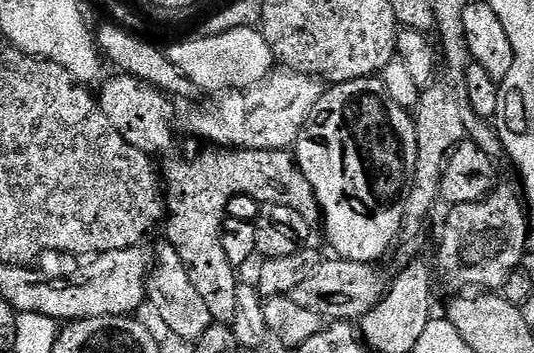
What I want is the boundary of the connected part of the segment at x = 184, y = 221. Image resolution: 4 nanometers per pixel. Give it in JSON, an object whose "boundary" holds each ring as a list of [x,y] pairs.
{"boundary":[[[207,147],[207,152],[191,160],[170,160],[164,168],[165,239],[180,254],[196,294],[204,298],[214,323],[231,325],[236,318],[236,296],[239,273],[228,262],[224,246],[220,246],[222,221],[226,219],[228,202],[236,195],[248,195],[259,202],[286,206],[300,214],[309,226],[322,224],[322,207],[312,190],[312,182],[304,178],[293,151],[248,150],[247,148]]]}

